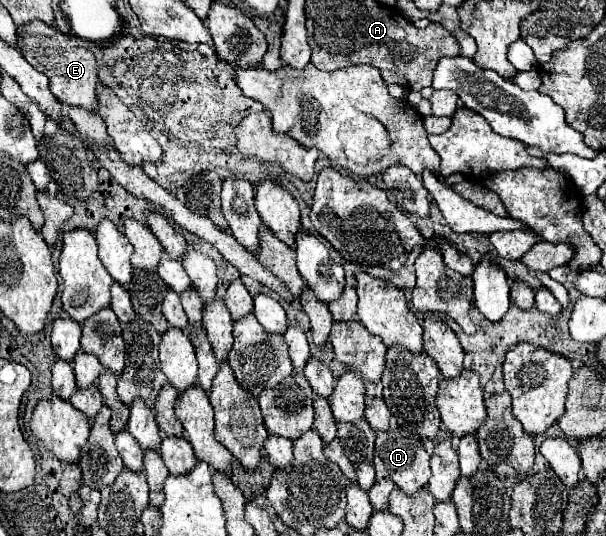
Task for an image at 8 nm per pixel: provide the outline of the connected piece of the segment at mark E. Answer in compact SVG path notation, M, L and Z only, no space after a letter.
M32 21L18 27L18 47L24 59L50 81L50 91L60 103L82 107L86 111L98 109L96 89L98 89L98 65L94 55L82 47L76 39L60 33L56 27L50 27L42 21Z

